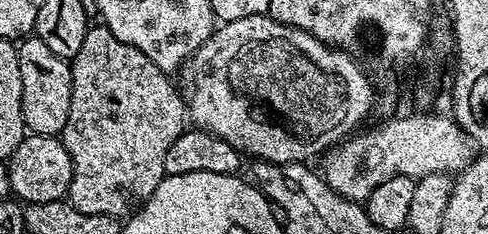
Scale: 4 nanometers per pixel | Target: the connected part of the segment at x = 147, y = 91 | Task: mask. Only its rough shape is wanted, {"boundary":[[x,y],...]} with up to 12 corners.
{"boundary":[[93,24],[71,58],[67,200],[127,218],[186,128],[181,90]]}

